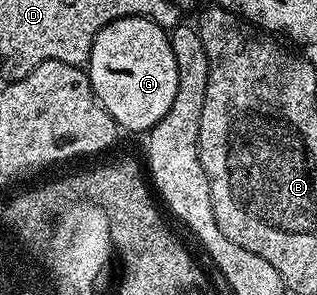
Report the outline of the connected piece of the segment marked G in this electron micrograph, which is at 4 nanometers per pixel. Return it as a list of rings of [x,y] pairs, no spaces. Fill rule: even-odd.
[[[118,18],[105,24],[105,28],[101,28],[93,40],[91,58],[85,64],[85,69],[99,103],[106,108],[107,115],[114,120],[115,125],[124,131],[150,132],[159,123],[161,116],[169,112],[169,104],[173,104],[177,96],[177,60],[173,60],[168,31],[144,18]]]

